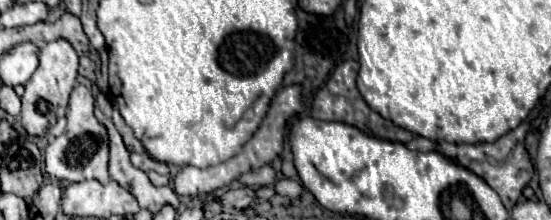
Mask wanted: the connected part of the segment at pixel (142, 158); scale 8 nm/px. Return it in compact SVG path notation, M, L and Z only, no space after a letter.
M146 152L134 154L134 156L132 156L132 162L134 162L136 166L140 166L142 170L154 170L162 175L169 174L169 167L166 166L165 163L152 159L153 158L150 158Z

